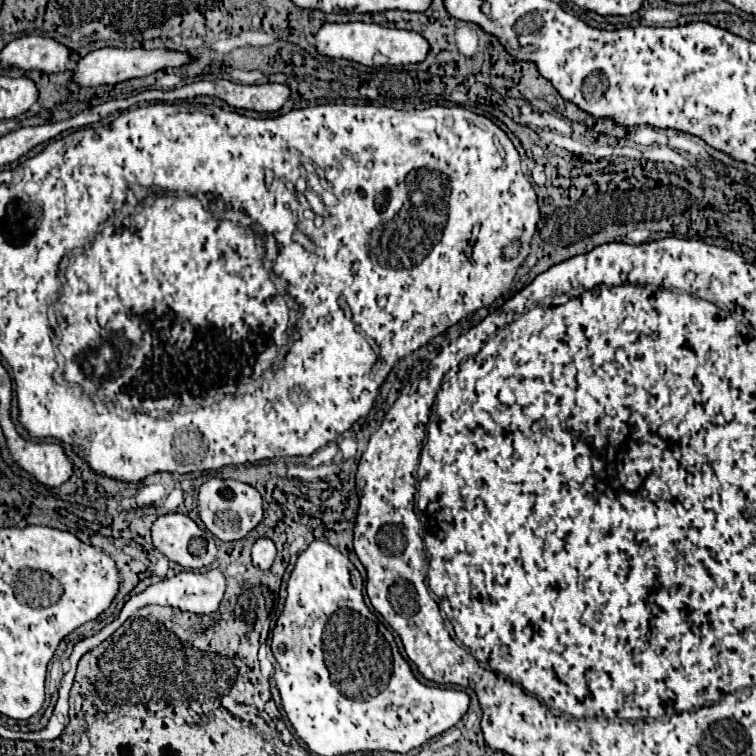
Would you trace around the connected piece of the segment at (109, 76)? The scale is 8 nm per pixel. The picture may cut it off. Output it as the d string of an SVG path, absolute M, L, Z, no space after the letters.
M102 48L94 50L82 60L78 60L74 80L82 86L102 86L102 84L118 84L132 78L144 78L150 76L162 68L180 68L194 62L194 56L188 52L172 50L172 48L160 48L160 50L146 50L146 48Z

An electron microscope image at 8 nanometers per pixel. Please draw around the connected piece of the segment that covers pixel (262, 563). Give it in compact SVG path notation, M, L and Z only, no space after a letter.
M258 538L252 546L252 562L262 570L270 570L272 562L276 560L276 546L270 538Z

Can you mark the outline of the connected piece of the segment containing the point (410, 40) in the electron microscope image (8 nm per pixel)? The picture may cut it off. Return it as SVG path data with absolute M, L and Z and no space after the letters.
M348 22L348 24L324 24L316 38L316 48L320 54L332 56L332 58L346 58L354 60L366 66L386 66L386 64L416 64L422 62L428 52L430 44L428 40L410 30L398 30L398 28L384 28L378 24L366 24L366 22Z

